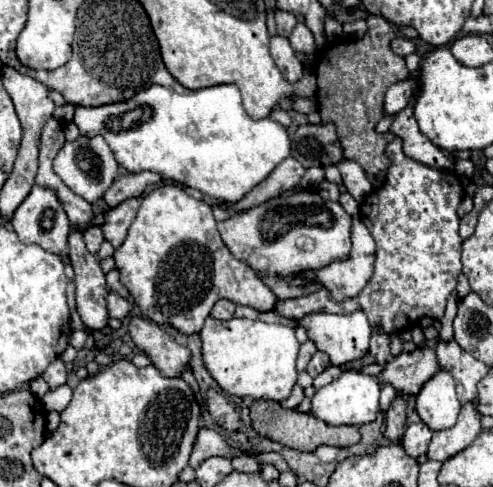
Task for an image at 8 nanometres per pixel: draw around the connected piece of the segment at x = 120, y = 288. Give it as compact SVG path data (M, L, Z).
M118 270L108 272L108 274L106 274L106 280L108 280L108 288L110 288L110 290L114 290L116 294L120 294L120 296L132 300L132 298L130 298L130 292L128 292L126 286L120 282L120 274L118 274Z

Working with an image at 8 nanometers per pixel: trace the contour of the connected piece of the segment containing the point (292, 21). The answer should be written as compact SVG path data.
M276 10L276 28L280 36L290 36L290 30L296 26L296 16L292 12Z

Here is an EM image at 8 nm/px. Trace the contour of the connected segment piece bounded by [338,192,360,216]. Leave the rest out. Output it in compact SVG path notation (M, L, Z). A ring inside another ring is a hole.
M344 192L344 194L340 194L340 200L338 200L340 204L342 204L342 208L350 214L350 216L354 216L354 214L358 214L358 202L348 194L348 192Z

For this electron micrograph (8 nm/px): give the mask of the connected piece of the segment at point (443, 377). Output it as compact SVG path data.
M448 370L436 372L416 396L416 412L430 430L446 430L456 424L460 414L454 378Z

